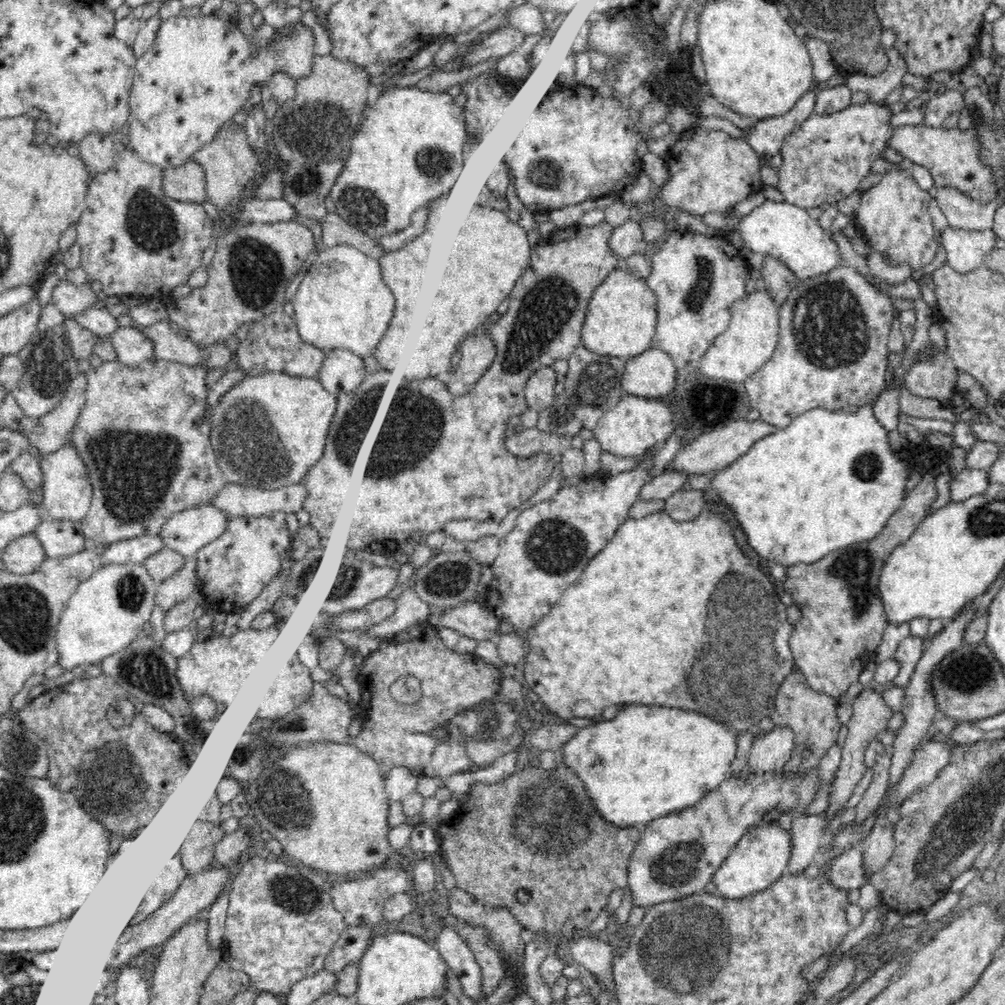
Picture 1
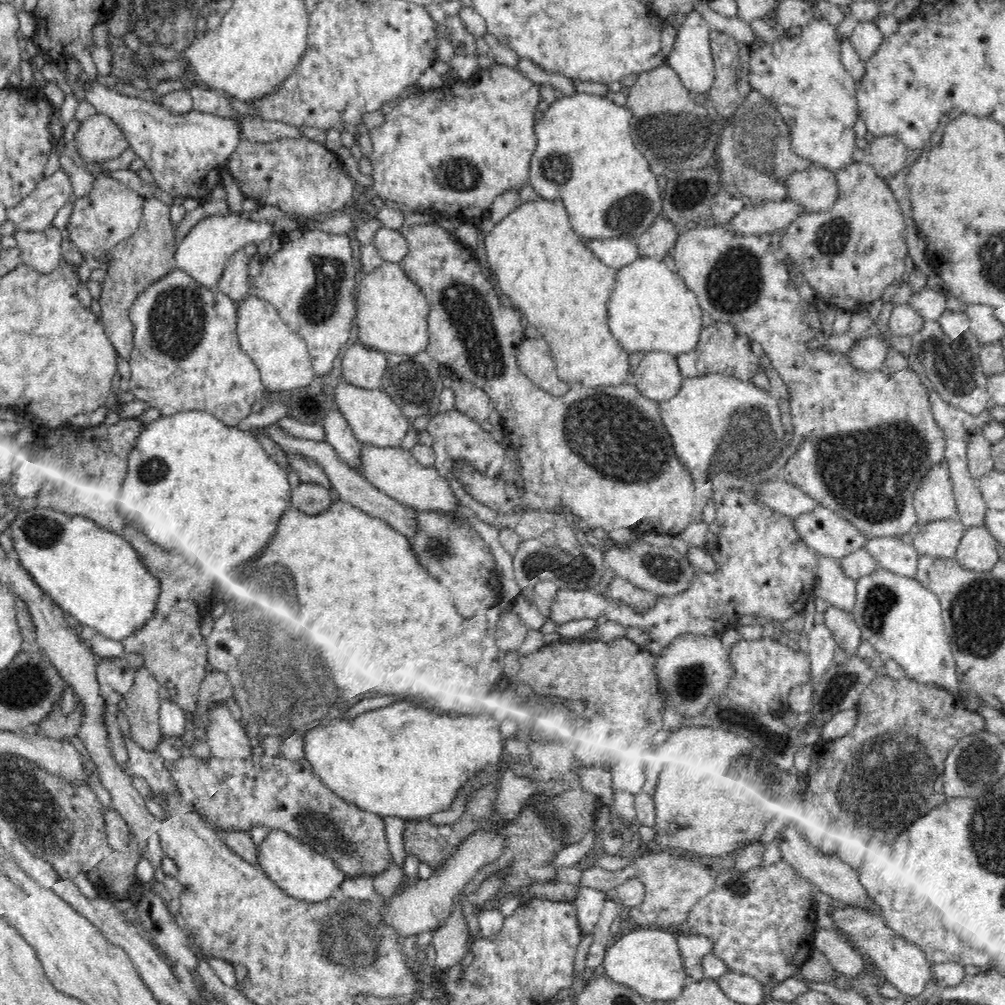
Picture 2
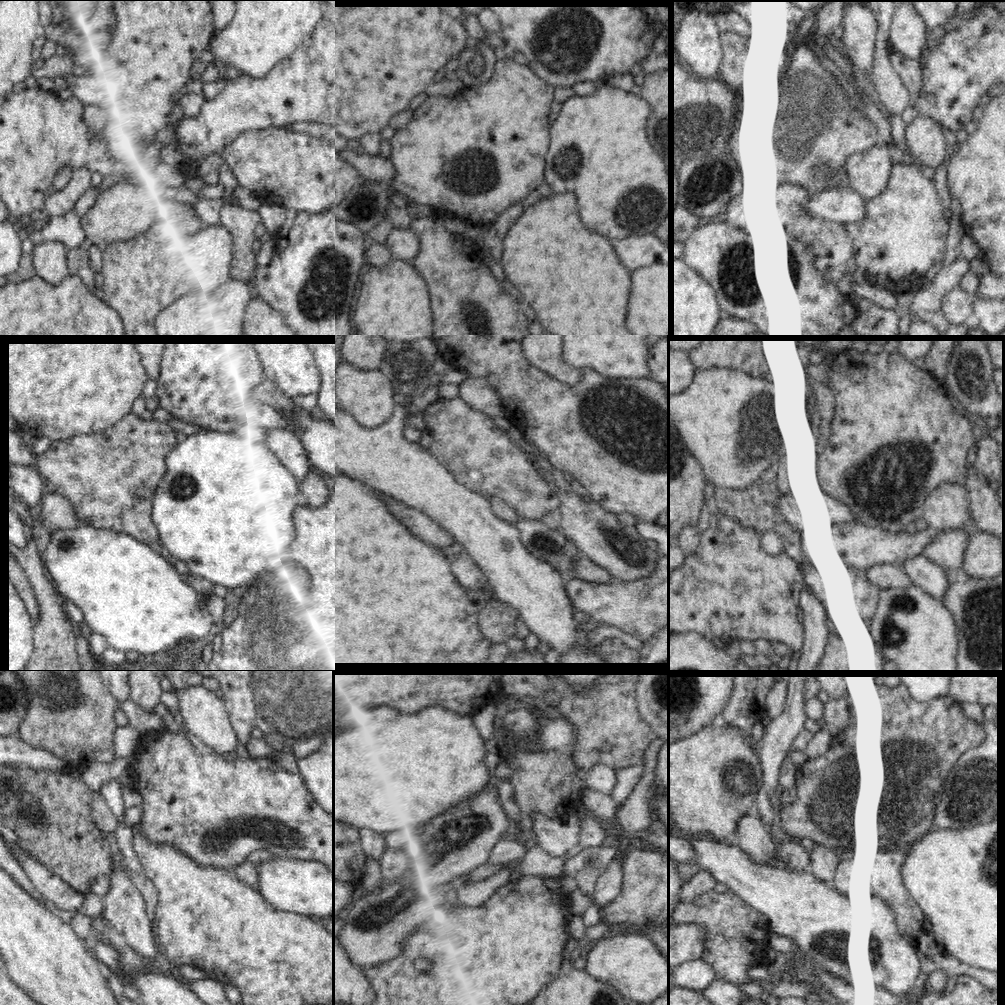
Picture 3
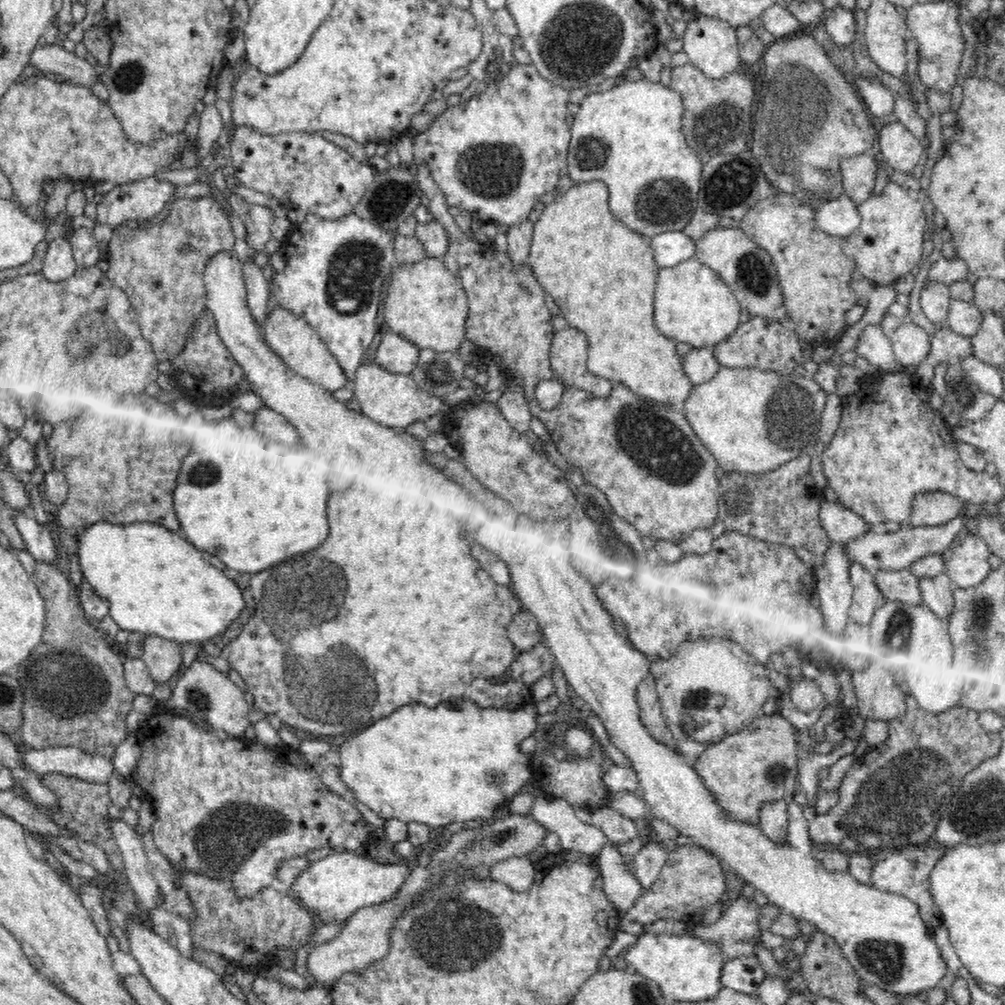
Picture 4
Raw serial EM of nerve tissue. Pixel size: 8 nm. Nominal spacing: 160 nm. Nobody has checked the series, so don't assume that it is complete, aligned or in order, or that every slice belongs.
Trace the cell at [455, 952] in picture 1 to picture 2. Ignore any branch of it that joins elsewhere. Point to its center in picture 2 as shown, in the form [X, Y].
[589, 902]

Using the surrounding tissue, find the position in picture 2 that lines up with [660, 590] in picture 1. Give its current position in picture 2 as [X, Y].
[334, 591]

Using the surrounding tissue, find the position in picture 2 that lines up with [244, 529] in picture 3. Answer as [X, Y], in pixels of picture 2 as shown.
[234, 515]

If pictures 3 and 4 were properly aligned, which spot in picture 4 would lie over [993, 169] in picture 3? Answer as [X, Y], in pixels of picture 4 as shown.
[966, 175]

